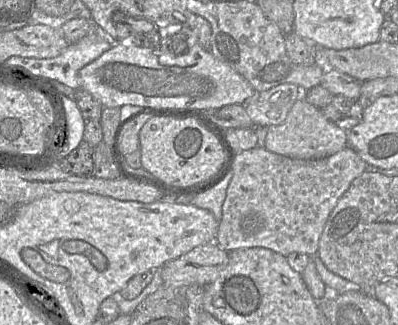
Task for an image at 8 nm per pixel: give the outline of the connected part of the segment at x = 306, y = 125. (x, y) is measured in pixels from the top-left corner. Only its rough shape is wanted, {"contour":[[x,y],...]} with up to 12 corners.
{"contour":[[299,98],[268,127],[265,148],[319,159],[348,146],[346,130]]}

